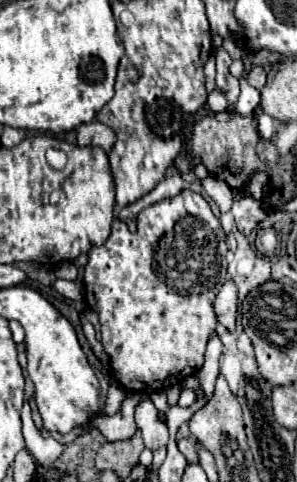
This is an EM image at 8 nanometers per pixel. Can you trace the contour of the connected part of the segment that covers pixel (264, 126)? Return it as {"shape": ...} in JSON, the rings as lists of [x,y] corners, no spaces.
{"shape":[[[260,105],[256,107],[255,112],[258,115],[258,133],[260,137],[270,140],[276,131],[273,120],[268,119],[268,116],[262,111]]]}

